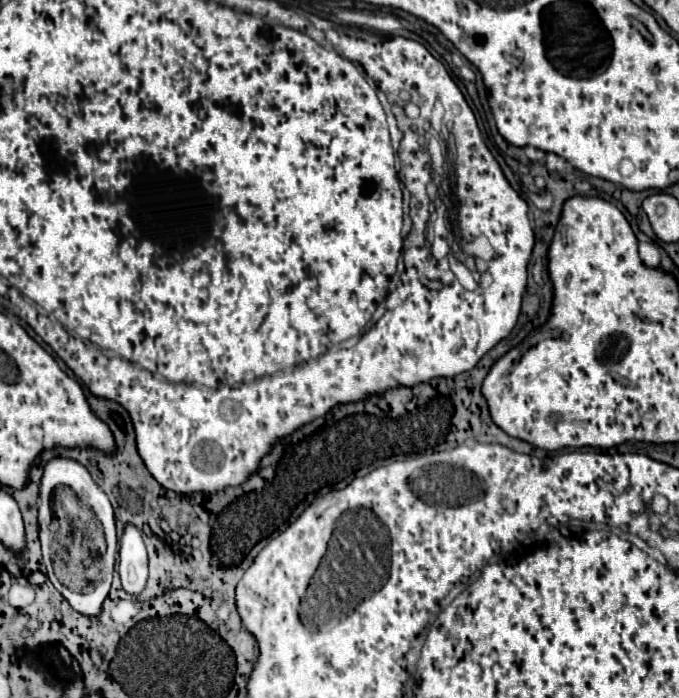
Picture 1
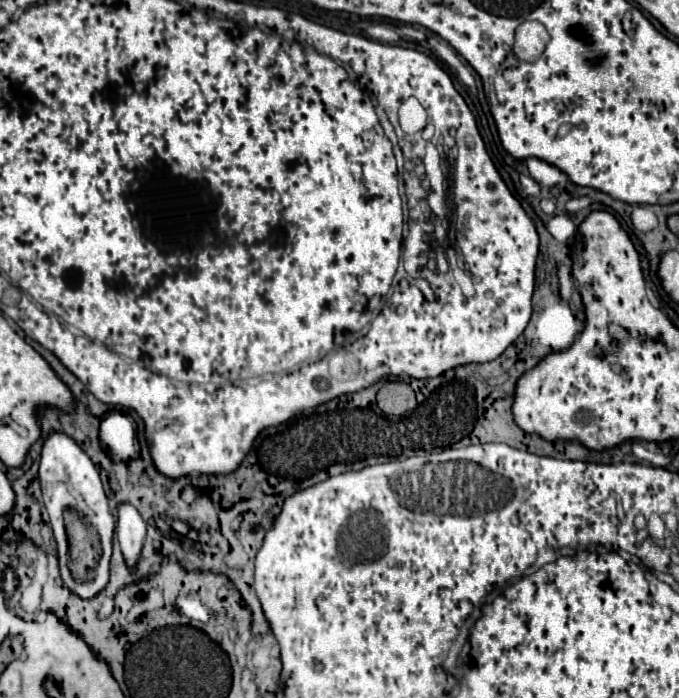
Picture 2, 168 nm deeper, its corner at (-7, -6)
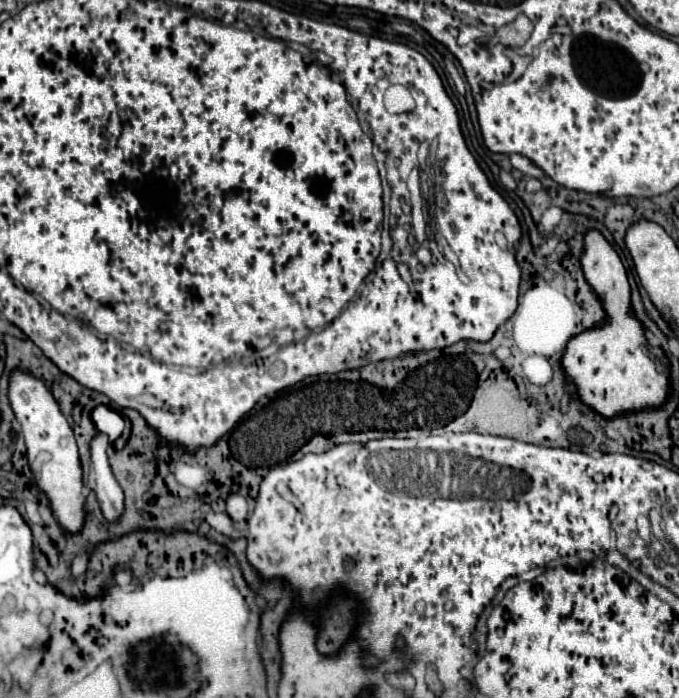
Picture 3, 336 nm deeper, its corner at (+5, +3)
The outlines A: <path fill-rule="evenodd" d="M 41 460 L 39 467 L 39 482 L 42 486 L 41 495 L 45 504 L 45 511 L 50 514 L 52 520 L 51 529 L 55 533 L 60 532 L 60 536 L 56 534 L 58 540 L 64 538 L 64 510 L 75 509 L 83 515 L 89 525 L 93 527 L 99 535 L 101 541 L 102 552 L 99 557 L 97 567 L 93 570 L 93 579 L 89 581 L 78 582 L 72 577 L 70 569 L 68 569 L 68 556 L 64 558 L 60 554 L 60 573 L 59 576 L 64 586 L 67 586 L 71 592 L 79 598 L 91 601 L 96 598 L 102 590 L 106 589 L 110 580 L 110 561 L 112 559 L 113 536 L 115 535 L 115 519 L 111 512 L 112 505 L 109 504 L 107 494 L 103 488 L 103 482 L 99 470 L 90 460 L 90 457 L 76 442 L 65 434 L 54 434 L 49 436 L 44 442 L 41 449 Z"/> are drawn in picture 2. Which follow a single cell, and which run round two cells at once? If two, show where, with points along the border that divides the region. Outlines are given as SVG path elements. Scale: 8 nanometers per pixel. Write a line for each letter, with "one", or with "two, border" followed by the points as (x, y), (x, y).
A: one

